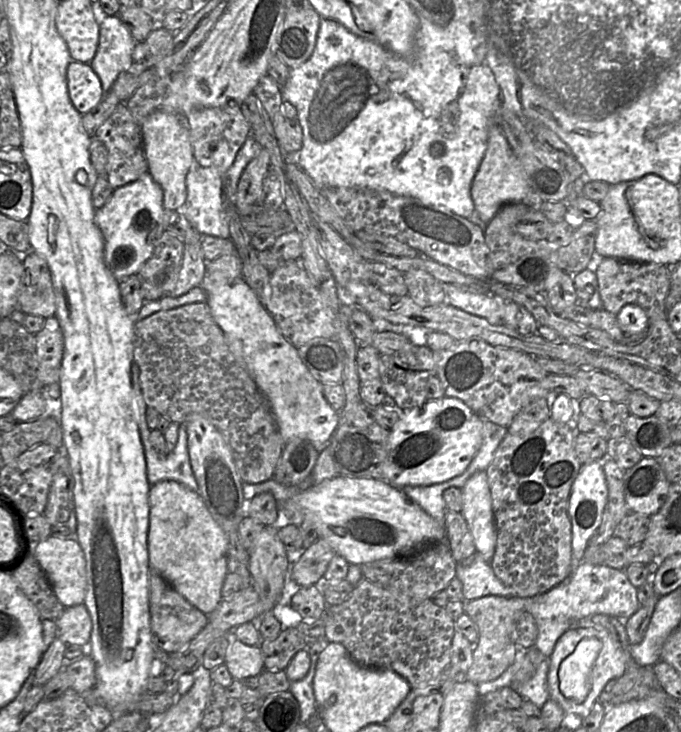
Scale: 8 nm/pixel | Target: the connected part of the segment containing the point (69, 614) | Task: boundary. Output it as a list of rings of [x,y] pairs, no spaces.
[[[83,604],[66,607],[56,620],[57,637],[67,645],[86,648],[90,642],[92,620]]]

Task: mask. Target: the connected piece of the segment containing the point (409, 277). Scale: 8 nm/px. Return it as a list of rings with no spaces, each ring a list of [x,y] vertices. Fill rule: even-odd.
[[[410,269],[404,273],[408,295],[421,307],[446,302],[443,284],[430,273],[421,269]]]

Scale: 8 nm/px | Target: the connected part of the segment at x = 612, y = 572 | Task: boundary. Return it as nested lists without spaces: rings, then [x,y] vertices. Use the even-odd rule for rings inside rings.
[[[582,561],[566,581],[545,593],[526,598],[524,610],[531,613],[537,623],[538,636],[534,647],[548,659],[557,640],[575,621],[595,614],[626,620],[638,610],[639,605],[637,588],[630,583],[625,570]]]

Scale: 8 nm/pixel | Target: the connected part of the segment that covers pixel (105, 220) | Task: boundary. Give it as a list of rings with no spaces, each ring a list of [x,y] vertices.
[[[149,172],[144,173],[136,181],[116,188],[110,199],[95,211],[94,222],[104,238],[104,262],[114,277],[119,280],[137,274],[166,230],[162,188]]]

